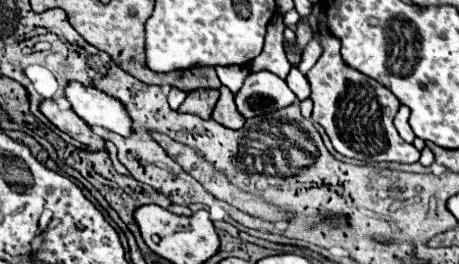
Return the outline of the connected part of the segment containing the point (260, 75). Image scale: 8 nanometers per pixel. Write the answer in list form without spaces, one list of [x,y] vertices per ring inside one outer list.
[[[250,72],[236,94],[238,112],[244,118],[262,116],[296,102],[294,92],[272,72]]]

